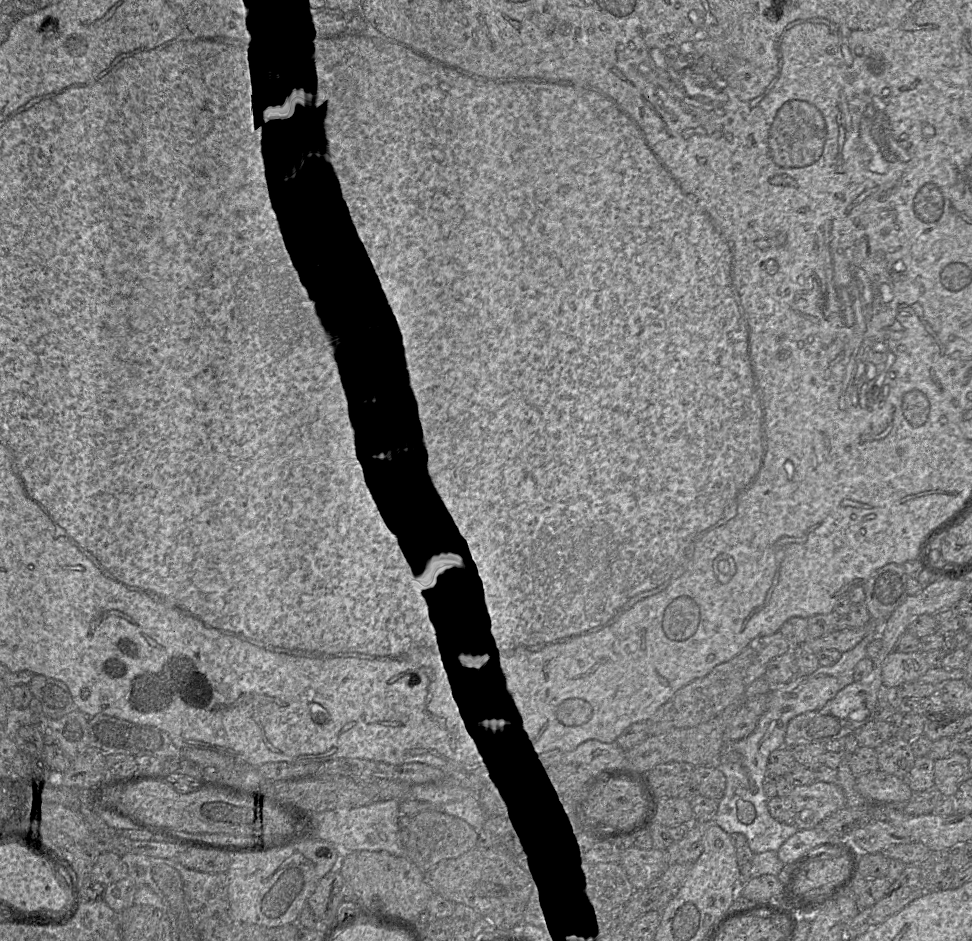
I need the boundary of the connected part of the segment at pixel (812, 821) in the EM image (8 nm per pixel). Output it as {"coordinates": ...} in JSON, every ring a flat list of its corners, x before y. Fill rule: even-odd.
{"coordinates":[[817,781,795,787,791,794,795,805,794,825,799,830,816,828,825,819,846,807,846,797,838,784]]}

